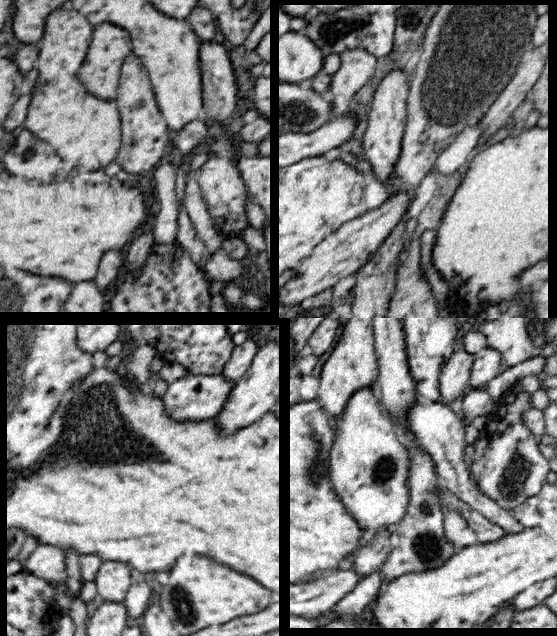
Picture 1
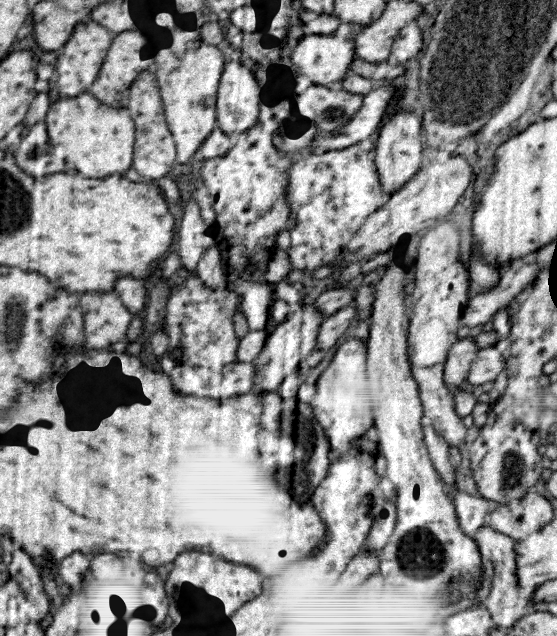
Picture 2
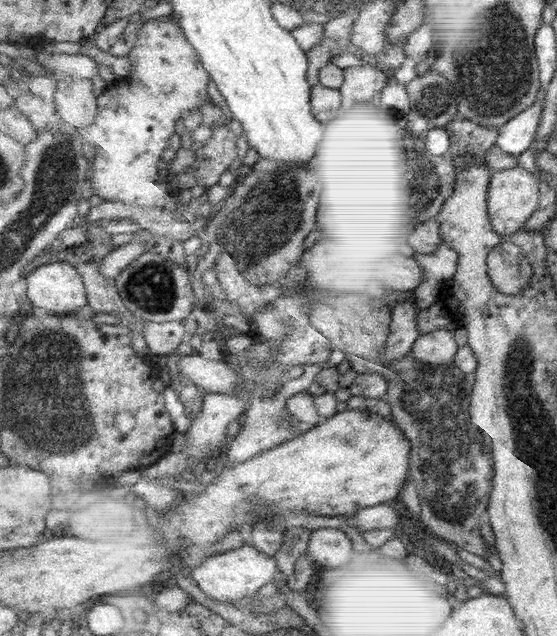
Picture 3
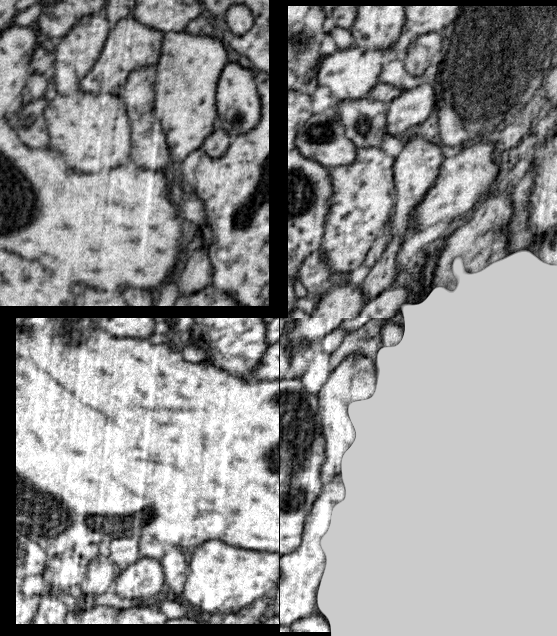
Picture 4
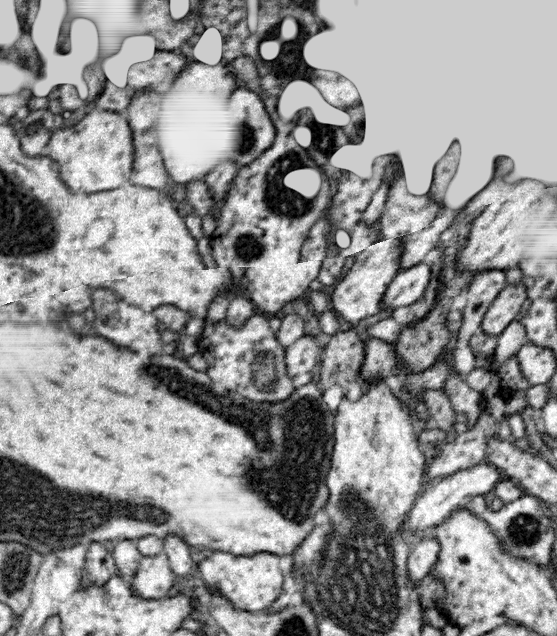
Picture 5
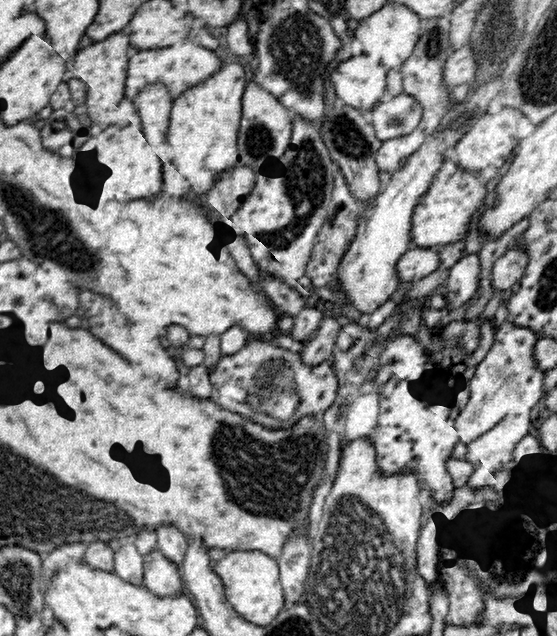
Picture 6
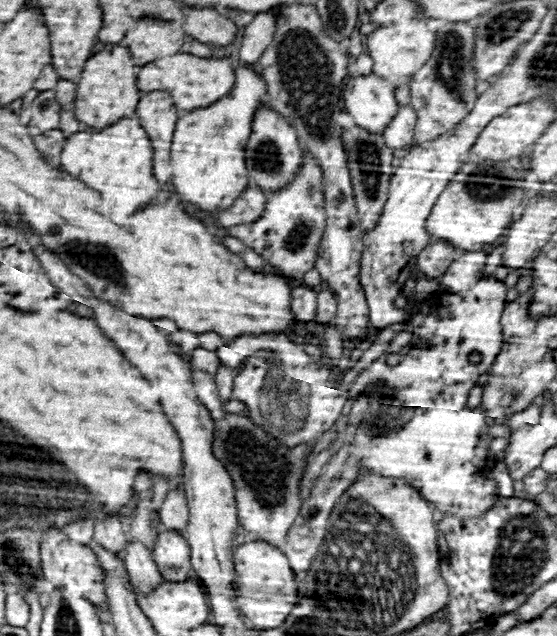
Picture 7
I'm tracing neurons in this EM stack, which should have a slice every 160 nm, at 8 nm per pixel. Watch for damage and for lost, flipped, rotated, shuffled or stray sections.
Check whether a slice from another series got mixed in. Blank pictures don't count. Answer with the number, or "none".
3

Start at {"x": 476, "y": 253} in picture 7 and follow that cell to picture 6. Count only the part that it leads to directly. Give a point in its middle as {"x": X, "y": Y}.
{"x": 463, "y": 279}

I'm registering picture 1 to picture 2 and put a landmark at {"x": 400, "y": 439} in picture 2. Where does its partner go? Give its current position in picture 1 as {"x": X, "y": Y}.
{"x": 411, "y": 431}

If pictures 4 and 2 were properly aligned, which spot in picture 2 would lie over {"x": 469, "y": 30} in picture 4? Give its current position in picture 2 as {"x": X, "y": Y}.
{"x": 460, "y": 25}

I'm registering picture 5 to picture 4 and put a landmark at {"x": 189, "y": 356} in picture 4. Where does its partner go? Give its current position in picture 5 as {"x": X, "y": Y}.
{"x": 186, "y": 365}

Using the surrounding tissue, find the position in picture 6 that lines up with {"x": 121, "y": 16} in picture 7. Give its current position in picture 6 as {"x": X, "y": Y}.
{"x": 124, "y": 12}

